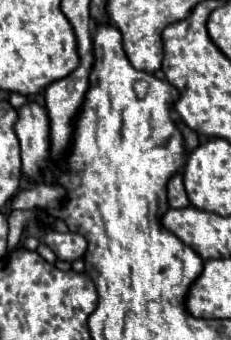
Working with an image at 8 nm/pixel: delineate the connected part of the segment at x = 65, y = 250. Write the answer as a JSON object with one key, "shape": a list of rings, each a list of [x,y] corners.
{"shape":[[[51,230],[49,234],[45,234],[43,242],[47,246],[51,246],[51,250],[57,254],[59,260],[67,260],[67,262],[73,262],[73,260],[81,258],[87,250],[87,240],[79,234],[75,234],[75,232],[61,234],[61,232]]]}

